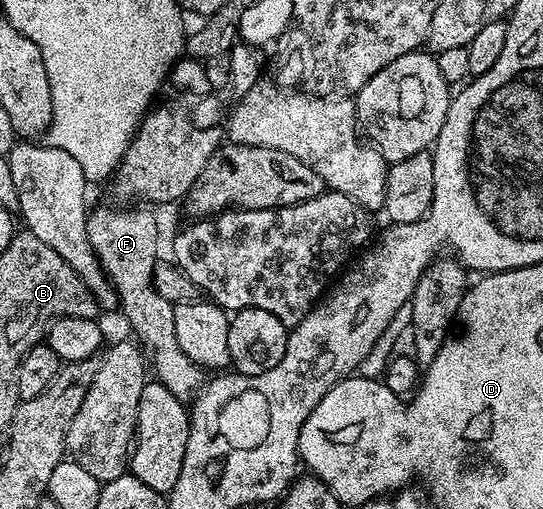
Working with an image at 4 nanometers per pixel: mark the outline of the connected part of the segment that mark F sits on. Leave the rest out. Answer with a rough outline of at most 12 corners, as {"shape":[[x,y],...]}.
{"shape":[[93,208],[88,241],[138,334],[153,378],[178,399],[204,368],[158,331],[153,210]]}

